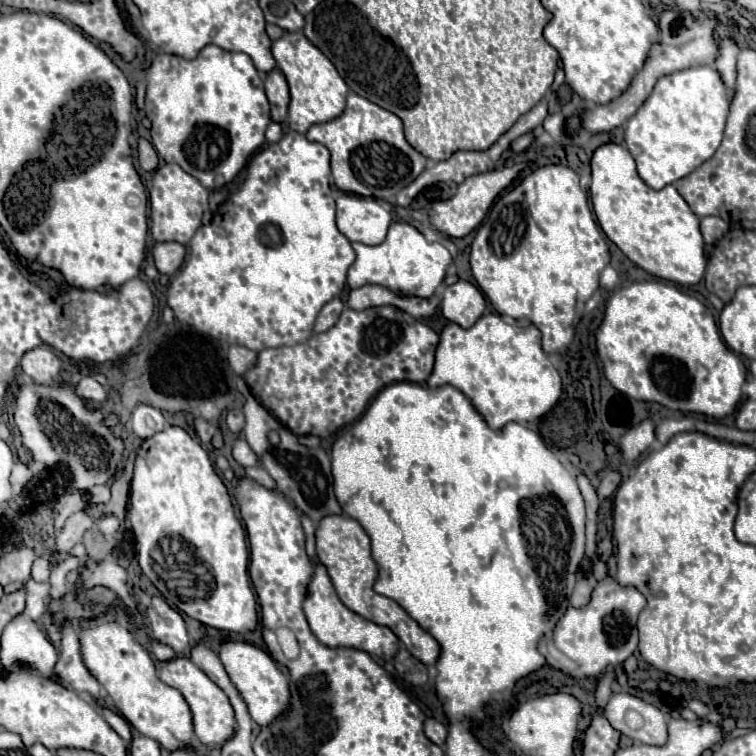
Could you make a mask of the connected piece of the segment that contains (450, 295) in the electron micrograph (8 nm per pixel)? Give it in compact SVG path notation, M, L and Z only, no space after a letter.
M458 280L452 286L446 286L442 298L442 314L448 322L470 328L484 314L484 308L486 300L474 284Z

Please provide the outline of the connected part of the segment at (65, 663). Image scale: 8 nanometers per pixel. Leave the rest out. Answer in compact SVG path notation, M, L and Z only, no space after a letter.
M66 620L64 630L62 630L64 638L62 638L62 648L60 648L60 658L56 662L54 674L68 684L74 690L84 690L90 692L94 698L98 696L100 684L98 680L92 676L92 672L88 672L82 656L80 656L80 638L72 620Z

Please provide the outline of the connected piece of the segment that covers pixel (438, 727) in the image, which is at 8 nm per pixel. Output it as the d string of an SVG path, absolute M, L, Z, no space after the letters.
M428 718L424 722L424 734L428 736L428 740L432 740L436 746L444 746L446 744L446 736L448 736L448 730L434 718Z

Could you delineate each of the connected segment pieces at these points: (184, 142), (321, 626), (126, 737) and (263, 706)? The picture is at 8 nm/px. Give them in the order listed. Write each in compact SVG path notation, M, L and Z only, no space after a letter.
M210 44L194 60L158 54L148 68L146 114L152 122L152 144L158 156L168 164L178 164L210 190L232 182L256 148L262 148L264 130L270 124L268 110L270 106L264 94L264 82L252 64L252 58L242 52L226 52Z
M318 564L314 568L314 576L308 584L308 596L304 600L304 612L306 612L306 618L308 618L308 624L314 632L314 636L326 644L328 648L356 648L356 650L362 650L362 652L368 652L372 656L378 656L378 658L384 658L384 660L392 660L396 650L398 650L398 638L392 634L390 628L384 628L384 626L378 626L370 620L364 620L362 616L358 616L356 612L348 610L340 598L336 596L334 592L334 586L332 586L332 580L328 576L328 570Z
M104 708L104 718L106 718L106 722L110 724L110 728L112 728L124 742L130 742L130 740L132 740L132 736L130 736L130 724L128 724L122 716L118 716L116 712Z
M224 642L220 648L220 660L232 680L232 684L242 694L248 704L248 712L258 726L268 726L272 720L278 720L290 708L290 692L288 678L278 670L276 662L260 648L246 642Z

